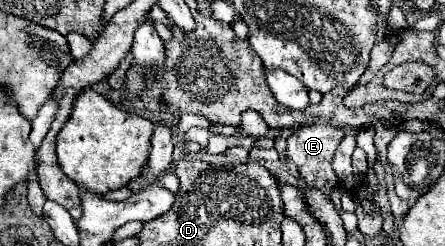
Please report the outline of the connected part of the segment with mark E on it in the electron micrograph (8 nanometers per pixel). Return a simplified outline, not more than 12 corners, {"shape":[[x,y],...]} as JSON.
{"shape":[[314,122],[286,141],[306,186],[328,198],[340,186],[332,158],[342,128]]}

